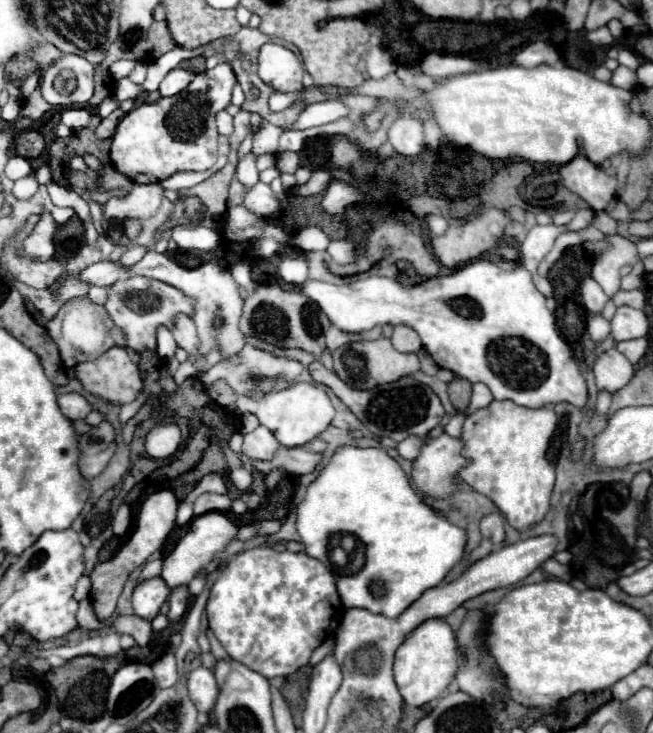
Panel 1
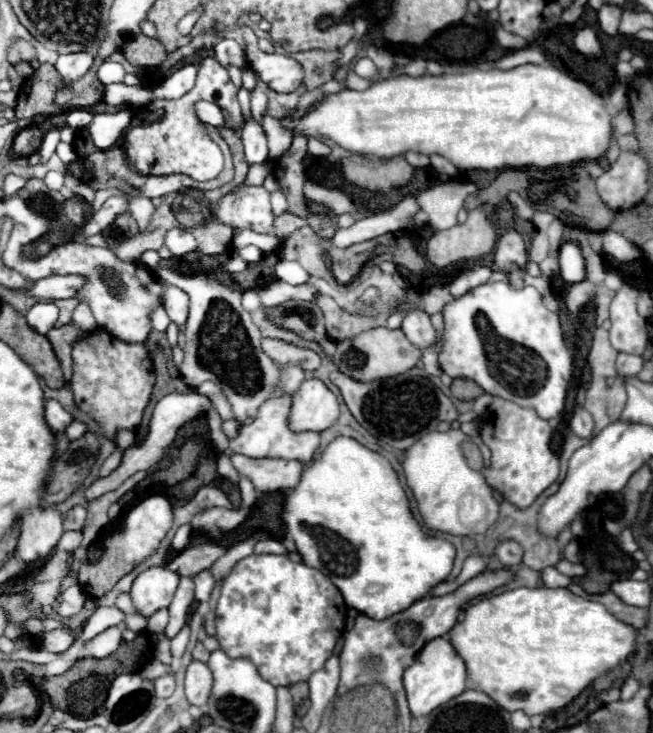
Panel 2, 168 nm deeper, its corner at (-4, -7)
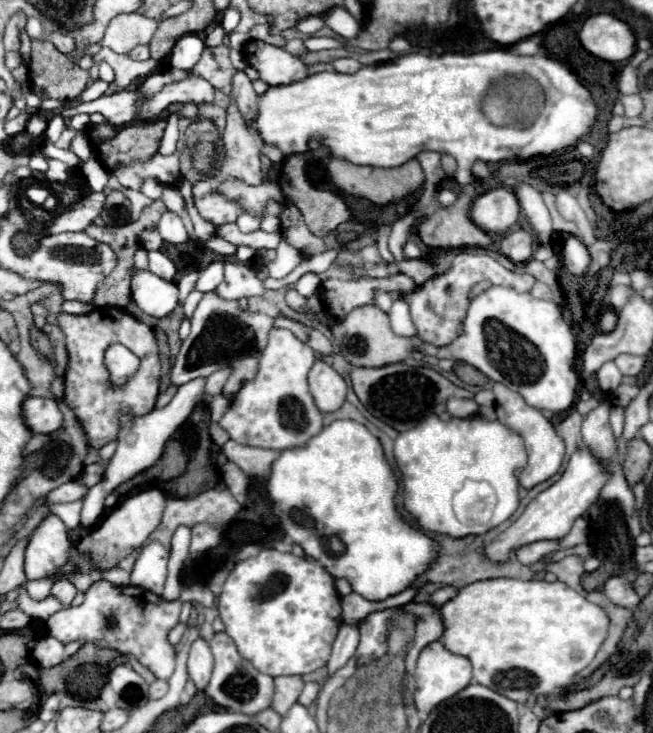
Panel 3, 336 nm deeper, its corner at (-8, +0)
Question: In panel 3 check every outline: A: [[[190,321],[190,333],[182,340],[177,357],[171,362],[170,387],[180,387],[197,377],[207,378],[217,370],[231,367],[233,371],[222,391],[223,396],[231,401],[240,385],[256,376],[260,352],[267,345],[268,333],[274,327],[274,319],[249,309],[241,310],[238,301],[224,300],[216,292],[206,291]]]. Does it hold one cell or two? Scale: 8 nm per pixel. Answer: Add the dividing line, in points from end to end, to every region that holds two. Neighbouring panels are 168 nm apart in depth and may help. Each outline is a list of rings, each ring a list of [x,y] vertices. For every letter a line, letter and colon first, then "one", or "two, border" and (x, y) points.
A: one

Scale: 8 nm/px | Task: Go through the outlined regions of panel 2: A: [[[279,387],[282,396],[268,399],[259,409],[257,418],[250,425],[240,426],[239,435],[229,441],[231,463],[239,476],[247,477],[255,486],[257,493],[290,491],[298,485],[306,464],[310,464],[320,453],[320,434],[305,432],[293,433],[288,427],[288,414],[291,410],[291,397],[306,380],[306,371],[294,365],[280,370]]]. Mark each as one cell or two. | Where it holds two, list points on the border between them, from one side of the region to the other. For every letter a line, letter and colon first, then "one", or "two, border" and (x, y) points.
A: two, border (231, 453), (240, 453), (252, 457), (296, 459), (305, 464)

